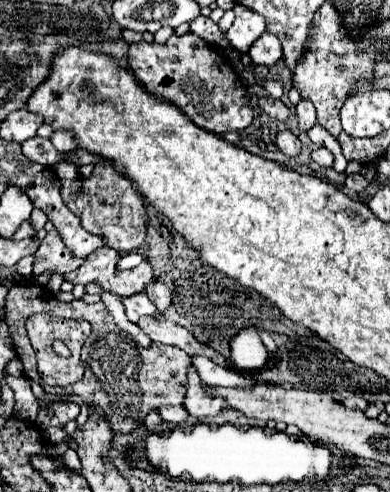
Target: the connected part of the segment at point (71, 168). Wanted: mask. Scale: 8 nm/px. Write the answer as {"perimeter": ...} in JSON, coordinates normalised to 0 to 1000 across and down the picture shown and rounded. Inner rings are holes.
{"perimeter":[[[169,327],[144,331],[144,335],[138,335],[138,348],[144,348],[144,356],[149,356],[154,364],[185,364],[185,360],[200,360],[200,339],[195,339],[190,331],[169,331]]]}

